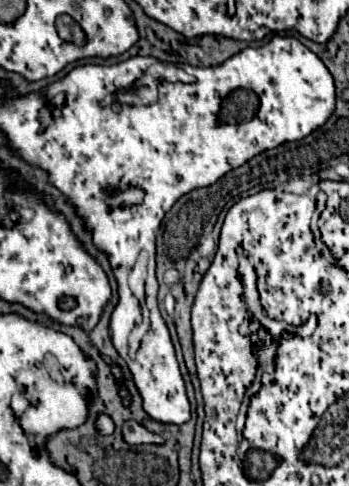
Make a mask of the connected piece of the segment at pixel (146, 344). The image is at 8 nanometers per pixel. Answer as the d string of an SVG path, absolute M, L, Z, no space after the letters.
M153 275L149 277L151 283L147 283L147 291L145 291L145 299L147 299L147 309L149 309L149 331L145 333L141 347L137 351L137 359L131 361L127 359L127 367L133 375L133 381L143 397L143 409L149 413L151 419L161 421L161 423L173 423L173 425L183 425L191 419L191 407L189 407L189 399L185 395L185 383L179 371L179 363L175 359L175 349L171 343L171 335L169 329L159 313L159 305L157 305L157 279L153 279Z

